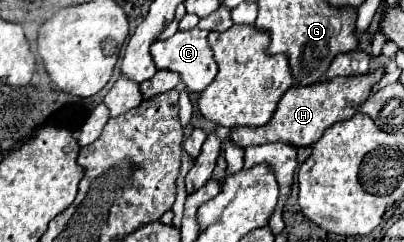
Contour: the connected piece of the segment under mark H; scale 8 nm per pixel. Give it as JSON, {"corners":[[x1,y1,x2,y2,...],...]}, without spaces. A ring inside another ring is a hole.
{"corners":[[377,68,371,74,361,76,339,76,333,80,323,80,311,86,293,86,285,92,285,96,279,100,277,110,273,118,261,126,261,128,233,128,231,140,239,144,241,148,257,146,257,144,269,144,269,142,291,142,293,146,311,146,315,144,323,132,333,126,339,120,347,120,357,112,357,106,361,106,373,86,385,76,385,68]]}

